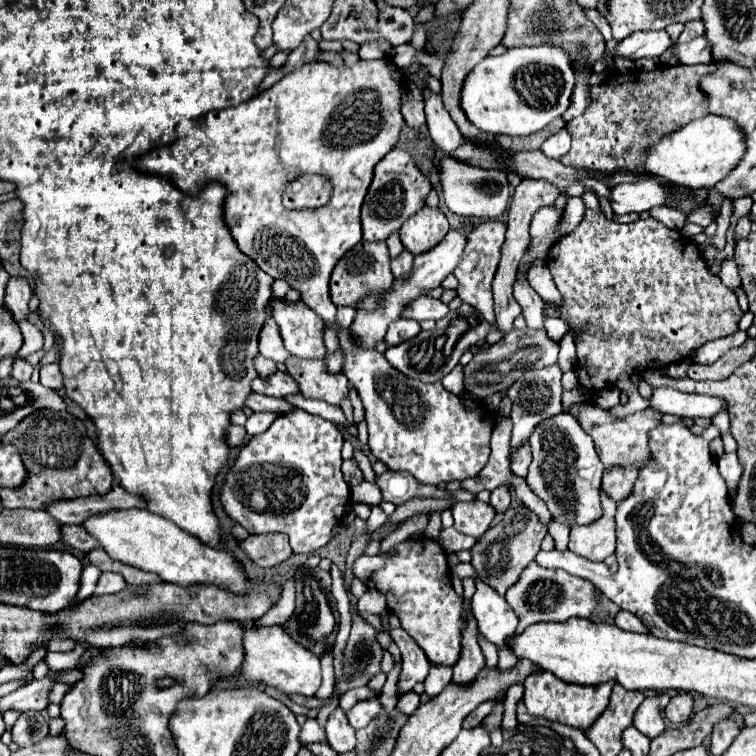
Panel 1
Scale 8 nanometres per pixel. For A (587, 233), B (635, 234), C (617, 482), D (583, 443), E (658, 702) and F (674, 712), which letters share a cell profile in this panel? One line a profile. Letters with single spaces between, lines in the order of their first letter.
A B
C
D
E
F

